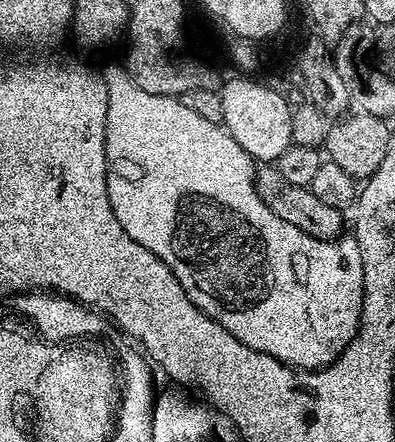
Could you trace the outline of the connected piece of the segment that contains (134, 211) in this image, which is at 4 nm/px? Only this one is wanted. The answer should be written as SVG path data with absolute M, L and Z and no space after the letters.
M112 64L112 65L110 65L110 66L109 66L109 68L108 68L108 69L106 69L106 70L105 70L105 72L102 72L102 79L103 79L103 81L104 81L104 85L105 85L105 86L106 86L106 88L107 88L107 90L108 90L108 110L107 110L107 112L106 112L106 154L107 154L107 155L108 155L108 197L109 197L109 198L110 198L110 206L111 206L111 207L112 207L112 209L113 209L113 210L114 210L114 214L115 214L115 215L116 215L116 217L117 217L117 218L118 218L118 222L119 222L119 223L120 223L120 225L121 225L121 226L122 226L122 230L126 230L126 234L130 234L130 238L134 238L134 242L138 242L138 243L139 243L139 244L141 244L141 245L142 245L142 246L146 246L146 250L150 250L150 251L151 251L151 252L152 252L152 253L153 253L153 254L155 254L155 255L156 255L156 256L161 256L161 258L162 258L162 259L163 259L163 260L167 260L167 261L169 261L169 262L177 262L177 261L176 261L176 260L181 260L181 262L182 262L182 263L184 263L184 264L185 264L185 266L186 266L186 267L188 267L188 272L189 272L189 274L190 274L190 275L192 275L192 284L193 284L193 285L192 285L192 284L191 284L191 287L192 287L192 288L193 288L193 289L195 289L195 288L194 288L194 287L196 287L196 288L197 288L197 290L198 290L198 291L200 291L200 292L201 292L201 296L198 296L198 303L199 303L199 305L200 305L200 308L201 308L201 309L202 309L202 311L203 311L203 312L204 312L204 313L205 313L205 314L206 314L206 315L208 315L208 316L209 316L209 317L210 317L210 319L211 319L211 320L216 320L216 321L218 321L218 322L219 322L219 323L220 323L220 325L222 325L222 327L224 327L224 328L225 328L225 329L226 329L226 330L230 330L230 334L234 334L234 338L238 338L238 342L242 342L242 343L243 343L243 344L245 344L245 345L246 345L246 346L250 346L250 347L251 347L251 348L253 348L253 349L254 349L254 350L258 350L258 351L259 351L259 352L261 352L261 353L262 353L262 354L270 354L270 355L271 355L271 356L273 356L273 357L274 357L274 358L278 358L278 359L279 359L279 360L281 360L281 362L282 362L282 363L283 363L283 364L288 364L288 365L289 365L289 366L290 366L290 367L291 367L291 368L295 368L295 369L297 369L297 370L323 370L323 369L325 369L325 368L327 368L327 367L329 367L329 366L331 366L331 365L333 365L333 364L335 364L335 363L336 363L336 361L337 361L337 360L339 360L339 359L340 359L340 356L341 356L341 354L343 354L343 353L344 353L344 349L345 349L345 348L347 348L347 347L348 347L348 345L349 345L349 343L350 343L350 341L351 341L351 340L352 340L352 338L353 338L353 337L354 337L354 336L355 336L355 335L356 335L356 333L357 333L357 331L358 331L358 329L359 329L359 326L360 326L360 316L361 316L361 315L362 315L362 314L363 314L363 302L364 302L364 282L363 282L363 262L362 262L362 254L361 254L361 253L360 253L360 247L359 247L359 246L358 246L358 242L357 242L357 241L356 241L356 240L355 240L355 239L354 239L354 238L344 238L344 239L341 239L341 240L340 240L340 241L339 241L339 243L336 243L336 242L333 242L333 241L330 241L330 240L319 240L319 239L318 239L318 238L314 238L314 237L313 237L313 236L311 236L311 235L310 235L310 234L306 234L306 233L305 233L305 232L303 232L303 231L302 231L302 230L298 230L298 226L294 226L294 225L293 225L293 224L291 224L291 223L290 223L290 222L282 222L282 218L278 218L278 214L274 214L274 210L270 210L270 206L269 206L269 205L268 205L268 202L267 202L267 200L263 200L263 199L262 199L262 198L261 198L261 196L260 196L260 194L259 194L259 191L258 191L258 189L257 189L257 186L256 186L256 173L257 173L257 171L258 171L258 168L257 168L257 165L256 165L256 164L255 164L255 163L253 163L253 161L252 161L252 160L251 160L251 159L250 159L250 158L249 158L249 157L248 157L248 155L247 155L247 154L246 154L246 150L242 150L242 146L238 146L238 142L234 142L234 138L233 138L233 137L232 137L232 136L231 136L231 135L230 135L230 134L229 134L229 133L228 133L228 129L227 129L227 128L225 128L225 127L223 127L223 126L221 126L221 125L218 125L218 124L215 124L215 123L214 123L214 122L206 122L206 118L201 118L201 116L200 116L200 115L198 115L198 114L194 114L194 110L189 110L189 109L188 109L188 107L186 107L186 106L182 106L182 102L181 102L181 101L180 101L180 100L179 100L179 99L178 99L178 98L177 98L177 97L175 97L175 96L159 96L159 95L158 95L158 94L150 94L150 93L149 93L149 92L147 92L147 91L146 91L146 90L142 90L142 86L138 86L138 85L137 85L137 84L136 84L136 83L135 83L135 82L133 82L133 81L132 81L132 77L131 77L131 76L129 76L129 75L128 75L128 73L127 73L127 71L125 71L125 69L124 69L124 68L123 68L123 67L121 67L121 65L120 65L120 68L119 68L119 66L118 66L118 65L116 65L116 64Z

